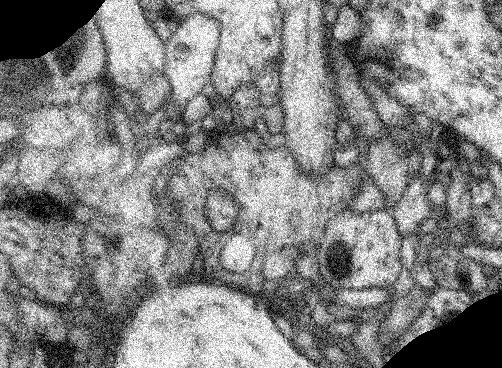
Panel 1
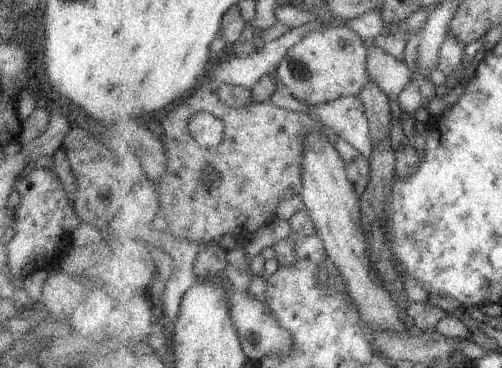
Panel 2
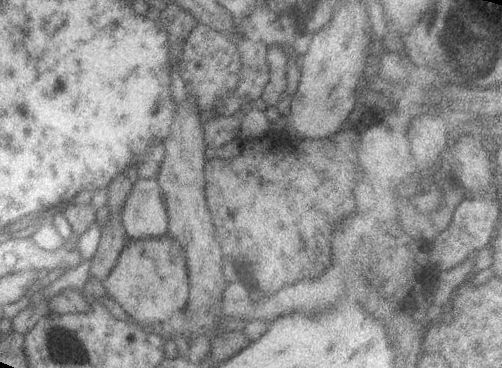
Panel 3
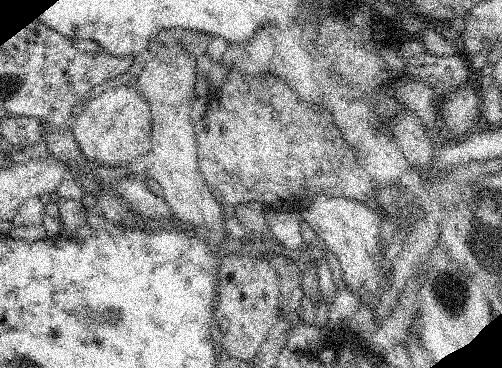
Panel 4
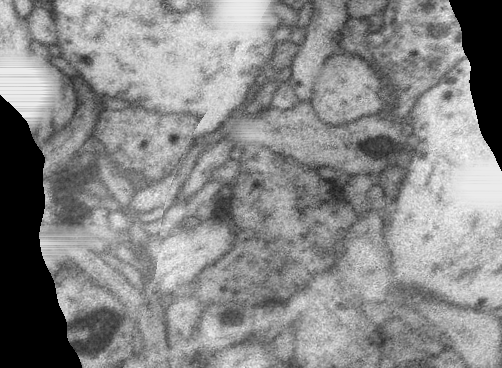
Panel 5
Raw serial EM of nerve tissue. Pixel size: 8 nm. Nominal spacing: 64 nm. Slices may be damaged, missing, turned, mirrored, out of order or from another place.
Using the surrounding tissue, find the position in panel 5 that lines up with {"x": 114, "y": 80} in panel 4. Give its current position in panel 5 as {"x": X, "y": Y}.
{"x": 386, "y": 98}

